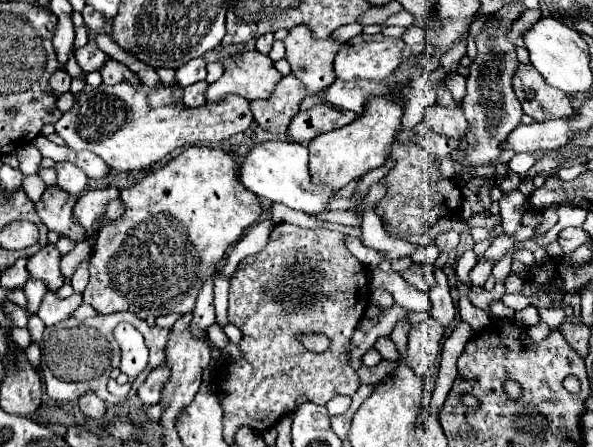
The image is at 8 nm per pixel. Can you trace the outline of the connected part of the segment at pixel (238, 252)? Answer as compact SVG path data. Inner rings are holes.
M264 220L264 222L258 222L256 226L252 226L252 228L238 240L238 244L232 248L232 252L230 252L230 256L228 256L228 260L226 260L226 266L224 266L220 272L216 272L216 276L222 274L224 278L230 280L236 270L236 266L238 266L238 262L240 262L244 256L256 254L256 252L260 252L260 250L266 246L268 234L270 234L272 226L274 226L272 220Z

